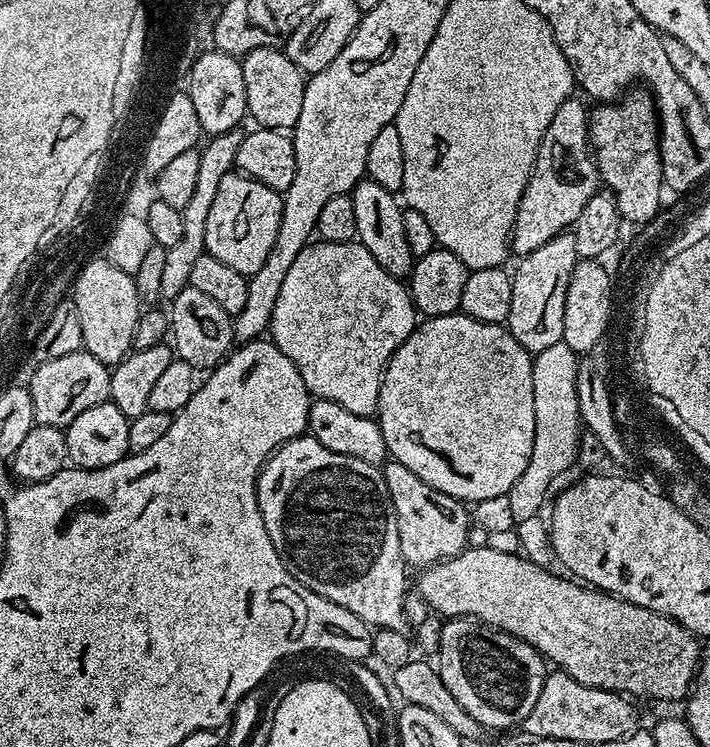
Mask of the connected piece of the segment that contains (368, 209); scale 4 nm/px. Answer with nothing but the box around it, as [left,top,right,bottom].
[350,178,414,277]

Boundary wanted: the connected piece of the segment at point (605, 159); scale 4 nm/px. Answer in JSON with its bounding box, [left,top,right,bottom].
[588,90,665,226]

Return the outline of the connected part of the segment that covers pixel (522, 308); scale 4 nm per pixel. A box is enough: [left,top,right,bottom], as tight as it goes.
[506,231,578,354]

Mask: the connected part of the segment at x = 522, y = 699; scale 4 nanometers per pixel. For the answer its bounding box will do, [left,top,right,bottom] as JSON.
[438,618,546,729]

